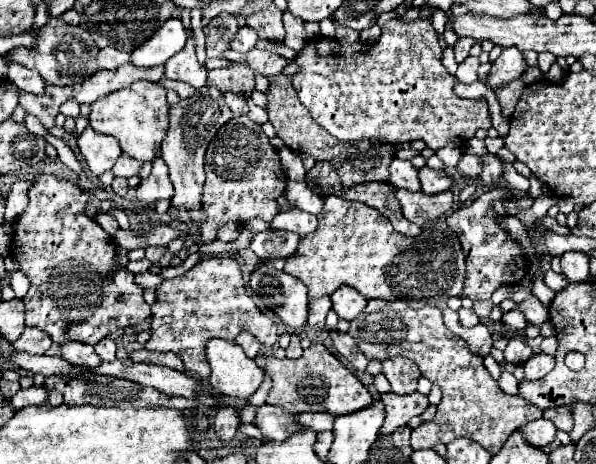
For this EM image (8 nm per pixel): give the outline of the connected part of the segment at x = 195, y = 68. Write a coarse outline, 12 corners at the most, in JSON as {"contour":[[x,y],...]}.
{"contour":[[193,35],[166,62],[164,76],[194,88],[208,70],[196,58]]}

